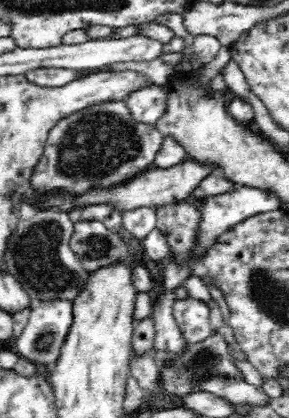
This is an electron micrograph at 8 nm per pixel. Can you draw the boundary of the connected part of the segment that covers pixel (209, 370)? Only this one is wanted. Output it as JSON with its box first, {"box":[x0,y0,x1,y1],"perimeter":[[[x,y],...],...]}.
{"box":[157,333,243,400],"perimeter":[[[217,333],[211,334],[203,341],[195,344],[187,344],[177,354],[171,355],[165,362],[157,362],[159,365],[157,378],[157,393],[163,392],[163,395],[175,395],[182,400],[185,397],[192,396],[193,393],[201,391],[201,384],[204,381],[211,381],[217,376],[221,376],[223,380],[243,381],[241,371],[237,369],[237,365],[231,359],[232,351],[227,345],[227,341]]]}

